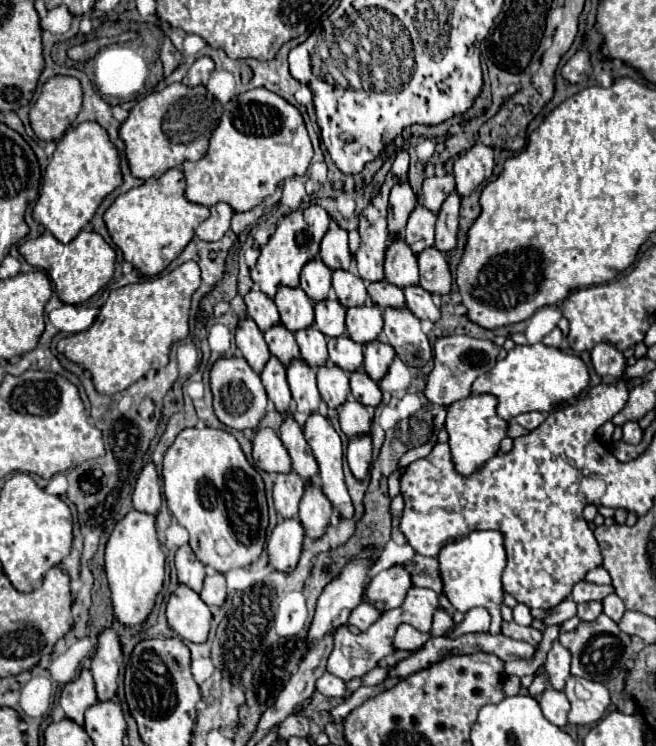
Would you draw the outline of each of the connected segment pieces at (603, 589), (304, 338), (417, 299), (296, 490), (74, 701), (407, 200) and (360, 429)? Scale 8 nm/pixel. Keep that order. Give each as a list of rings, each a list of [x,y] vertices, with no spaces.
[[[581,580],[579,584],[575,584],[571,598],[579,604],[579,602],[589,602],[589,600],[603,600],[605,596],[609,596],[613,592],[615,592],[615,588],[611,584],[609,586],[597,586],[597,584],[585,584]]]
[[[307,328],[305,332],[295,332],[295,340],[301,350],[301,358],[311,368],[321,368],[327,364],[327,338],[317,332],[317,328]]]
[[[413,286],[413,288],[405,288],[405,298],[407,298],[407,308],[419,318],[419,320],[431,320],[437,322],[439,320],[439,310],[433,304],[433,296],[429,296],[429,292],[425,292],[421,286]]]
[[[295,472],[277,474],[275,488],[273,488],[273,502],[275,502],[275,510],[281,518],[297,516],[301,496],[303,496],[303,484]]]
[[[87,668],[81,670],[81,674],[63,686],[59,704],[65,712],[65,718],[77,722],[83,726],[83,714],[89,706],[97,702],[97,694],[93,692],[93,676]]]
[[[409,182],[397,184],[391,192],[389,198],[389,236],[395,238],[401,234],[401,230],[405,228],[409,214],[415,210],[417,206],[417,196],[413,194]]]
[[[349,398],[341,408],[339,408],[339,422],[343,434],[351,438],[359,438],[371,432],[371,416],[365,406],[361,406],[357,400]]]

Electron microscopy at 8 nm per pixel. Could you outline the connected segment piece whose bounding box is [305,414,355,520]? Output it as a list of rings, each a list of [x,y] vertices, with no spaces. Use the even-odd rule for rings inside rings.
[[[313,414],[305,422],[305,440],[311,446],[311,454],[319,466],[321,490],[329,498],[333,510],[337,510],[339,518],[349,520],[355,514],[351,498],[343,480],[343,452],[341,438],[331,426],[327,418],[321,414]]]

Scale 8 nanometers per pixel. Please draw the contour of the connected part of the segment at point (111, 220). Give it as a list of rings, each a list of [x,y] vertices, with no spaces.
[[[171,168],[161,178],[149,178],[141,186],[121,194],[103,218],[113,242],[123,250],[125,260],[143,274],[157,276],[185,250],[195,234],[195,226],[209,218],[209,208],[185,198],[183,170]]]

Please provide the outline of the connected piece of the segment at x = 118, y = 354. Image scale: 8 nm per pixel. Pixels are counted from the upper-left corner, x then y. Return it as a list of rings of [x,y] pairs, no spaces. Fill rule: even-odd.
[[[185,262],[159,278],[111,290],[91,328],[63,338],[57,350],[91,372],[99,394],[111,396],[123,392],[149,370],[167,366],[171,346],[189,336],[191,296],[199,286],[199,266]]]

